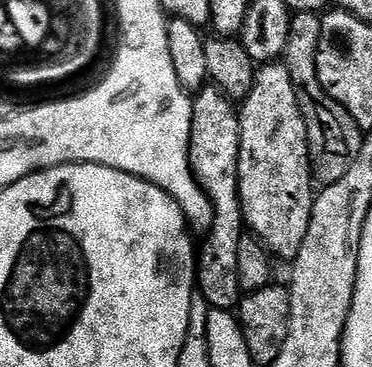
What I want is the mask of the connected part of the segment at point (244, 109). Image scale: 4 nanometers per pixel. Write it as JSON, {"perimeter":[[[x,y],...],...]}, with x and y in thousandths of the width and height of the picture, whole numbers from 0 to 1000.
{"perimeter":[[[720,169],[688,193],[677,243],[648,278],[642,330],[642,537],[656,613],[731,700],[790,711],[831,627],[841,471],[820,322],[769,174]]]}

